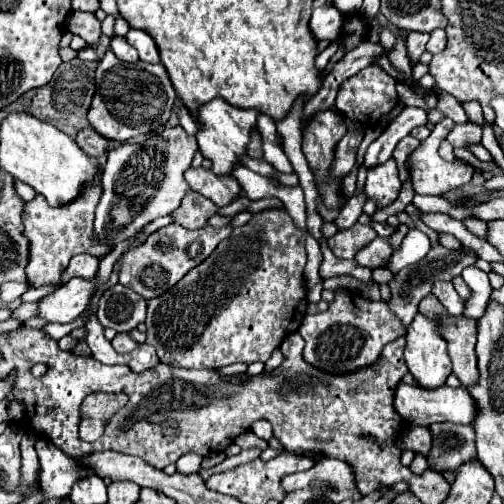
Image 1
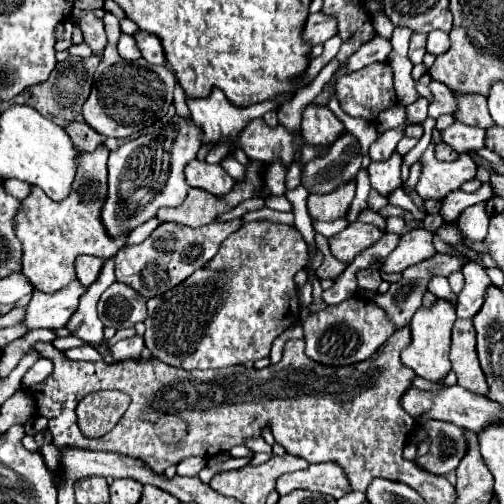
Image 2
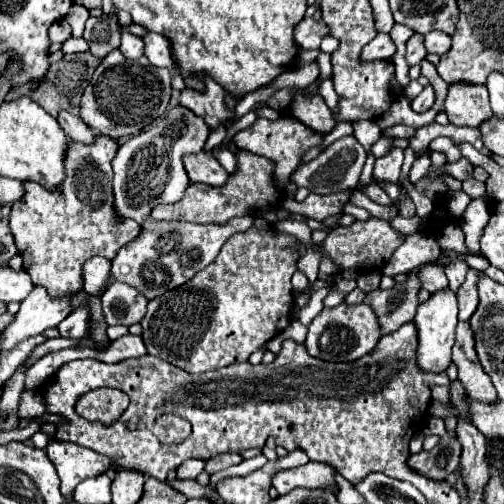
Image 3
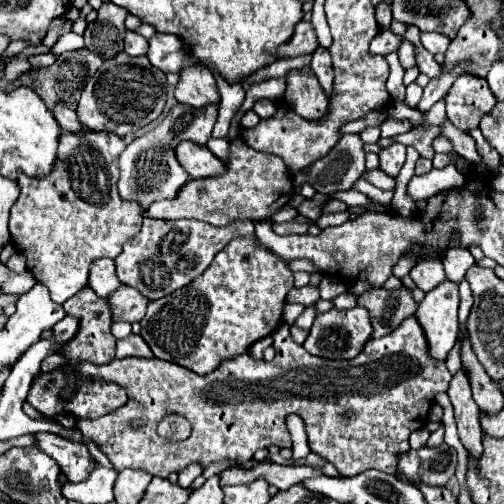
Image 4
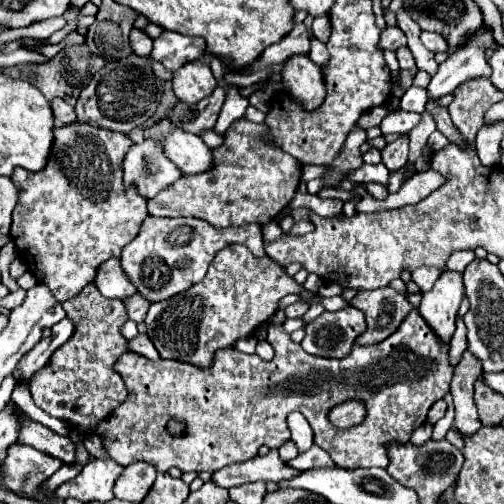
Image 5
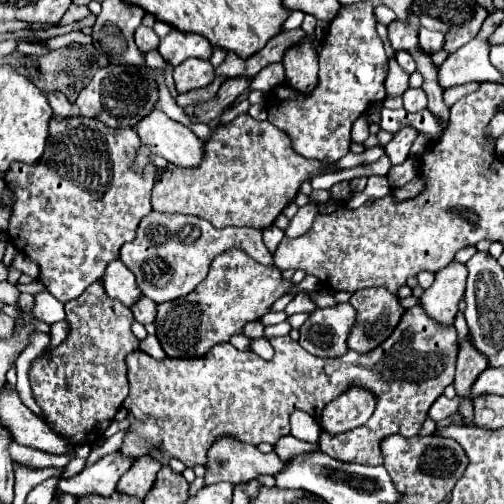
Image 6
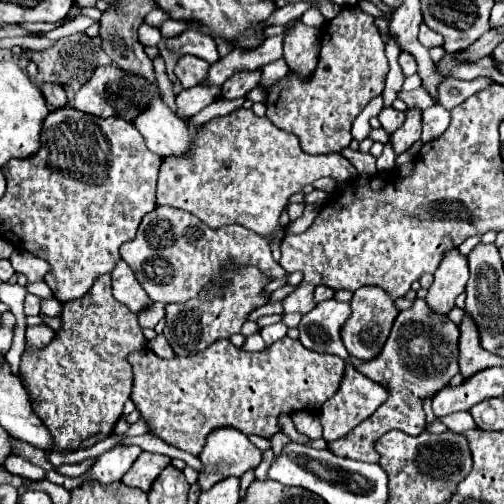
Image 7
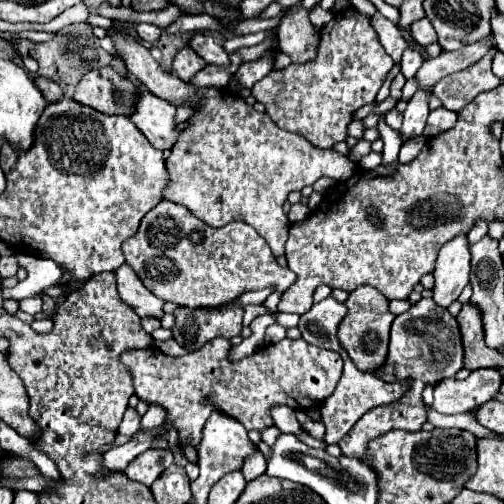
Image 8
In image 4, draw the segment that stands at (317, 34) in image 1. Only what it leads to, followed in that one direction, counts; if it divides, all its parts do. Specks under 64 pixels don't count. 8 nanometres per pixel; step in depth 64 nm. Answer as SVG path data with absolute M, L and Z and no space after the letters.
M298 22L296 28L294 28L294 34L292 38L278 46L278 54L280 58L296 58L296 56L308 56L316 50L318 46L318 40L316 40L316 34L314 34L314 28L310 22Z

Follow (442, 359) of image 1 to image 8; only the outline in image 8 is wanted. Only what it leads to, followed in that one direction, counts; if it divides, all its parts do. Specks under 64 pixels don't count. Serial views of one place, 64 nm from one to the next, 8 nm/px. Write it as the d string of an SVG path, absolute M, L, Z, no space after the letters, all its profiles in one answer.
M466 234L454 236L438 252L436 270L434 270L434 300L436 304L448 308L468 284L470 274L470 244Z

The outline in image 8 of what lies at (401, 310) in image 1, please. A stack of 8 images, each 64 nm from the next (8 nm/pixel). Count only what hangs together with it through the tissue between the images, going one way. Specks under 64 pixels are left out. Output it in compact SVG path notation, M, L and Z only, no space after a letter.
M364 286L364 288L356 288L348 296L344 306L348 308L348 314L344 316L344 320L338 326L338 342L340 342L342 350L348 352L348 356L352 358L352 362L356 364L356 368L360 372L378 376L378 370L386 364L390 326L394 320L394 314L388 310L388 300L384 296L380 296L380 292L376 292L376 288Z

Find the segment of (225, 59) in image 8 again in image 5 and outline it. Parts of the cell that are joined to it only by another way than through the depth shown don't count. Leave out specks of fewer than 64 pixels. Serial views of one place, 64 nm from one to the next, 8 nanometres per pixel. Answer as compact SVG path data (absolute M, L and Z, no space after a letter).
M164 32L160 38L154 40L152 58L160 60L166 70L174 72L186 62L206 56L206 42L198 36L184 36L178 32Z

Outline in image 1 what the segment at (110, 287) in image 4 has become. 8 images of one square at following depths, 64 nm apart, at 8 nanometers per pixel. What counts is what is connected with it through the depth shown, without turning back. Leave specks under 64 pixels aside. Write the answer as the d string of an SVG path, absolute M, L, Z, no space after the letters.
M78 254L72 258L68 272L64 272L64 282L78 276L84 280L90 280L96 276L96 268L98 268L98 258L96 256L88 256L88 254Z

